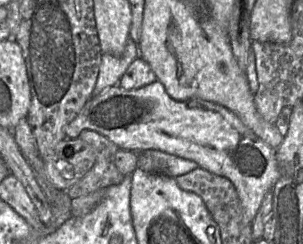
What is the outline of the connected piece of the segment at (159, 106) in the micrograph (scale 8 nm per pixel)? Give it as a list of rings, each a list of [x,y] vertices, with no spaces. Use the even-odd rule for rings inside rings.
[[[159,80],[133,90],[112,86],[90,98],[66,126],[65,134],[69,139],[77,139],[84,130],[99,133],[119,149],[159,150],[192,160],[200,168],[227,178],[238,193],[244,226],[252,227],[265,194],[282,175],[276,149],[261,140],[237,115],[221,105],[198,98],[174,100]]]

